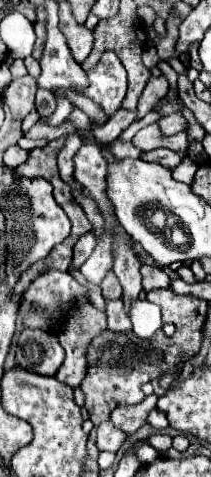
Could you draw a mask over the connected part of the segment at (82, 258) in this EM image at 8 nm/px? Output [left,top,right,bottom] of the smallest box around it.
[70,232,97,269]

